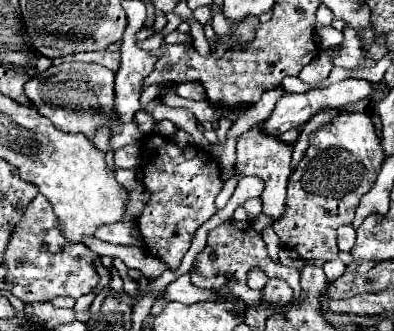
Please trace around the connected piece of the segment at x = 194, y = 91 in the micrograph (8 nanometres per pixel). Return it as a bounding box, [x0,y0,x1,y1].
[177,82,206,101]

